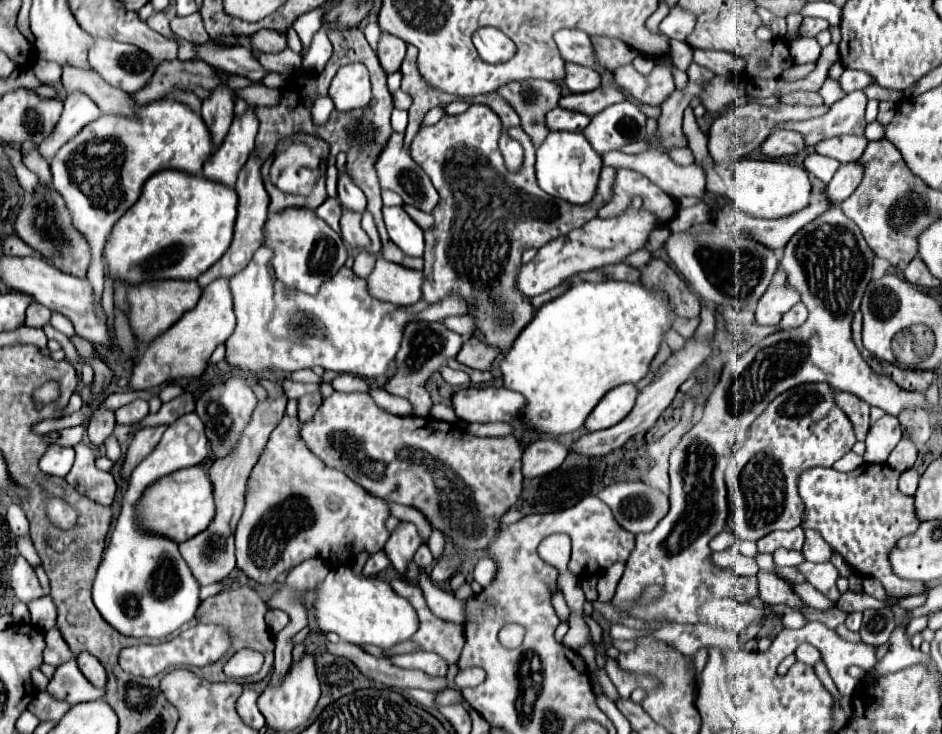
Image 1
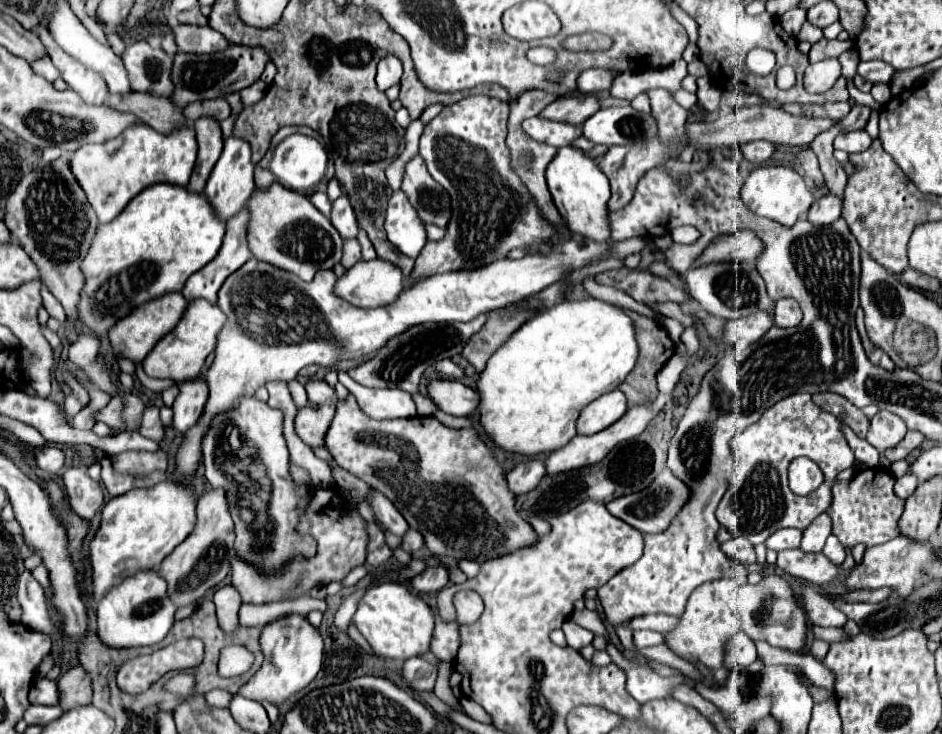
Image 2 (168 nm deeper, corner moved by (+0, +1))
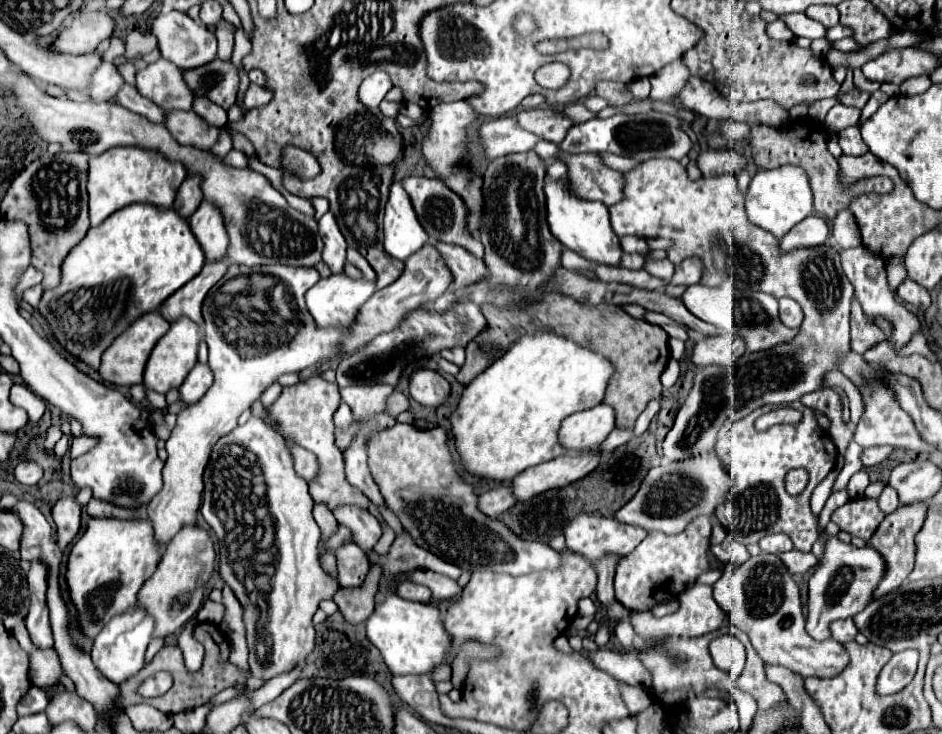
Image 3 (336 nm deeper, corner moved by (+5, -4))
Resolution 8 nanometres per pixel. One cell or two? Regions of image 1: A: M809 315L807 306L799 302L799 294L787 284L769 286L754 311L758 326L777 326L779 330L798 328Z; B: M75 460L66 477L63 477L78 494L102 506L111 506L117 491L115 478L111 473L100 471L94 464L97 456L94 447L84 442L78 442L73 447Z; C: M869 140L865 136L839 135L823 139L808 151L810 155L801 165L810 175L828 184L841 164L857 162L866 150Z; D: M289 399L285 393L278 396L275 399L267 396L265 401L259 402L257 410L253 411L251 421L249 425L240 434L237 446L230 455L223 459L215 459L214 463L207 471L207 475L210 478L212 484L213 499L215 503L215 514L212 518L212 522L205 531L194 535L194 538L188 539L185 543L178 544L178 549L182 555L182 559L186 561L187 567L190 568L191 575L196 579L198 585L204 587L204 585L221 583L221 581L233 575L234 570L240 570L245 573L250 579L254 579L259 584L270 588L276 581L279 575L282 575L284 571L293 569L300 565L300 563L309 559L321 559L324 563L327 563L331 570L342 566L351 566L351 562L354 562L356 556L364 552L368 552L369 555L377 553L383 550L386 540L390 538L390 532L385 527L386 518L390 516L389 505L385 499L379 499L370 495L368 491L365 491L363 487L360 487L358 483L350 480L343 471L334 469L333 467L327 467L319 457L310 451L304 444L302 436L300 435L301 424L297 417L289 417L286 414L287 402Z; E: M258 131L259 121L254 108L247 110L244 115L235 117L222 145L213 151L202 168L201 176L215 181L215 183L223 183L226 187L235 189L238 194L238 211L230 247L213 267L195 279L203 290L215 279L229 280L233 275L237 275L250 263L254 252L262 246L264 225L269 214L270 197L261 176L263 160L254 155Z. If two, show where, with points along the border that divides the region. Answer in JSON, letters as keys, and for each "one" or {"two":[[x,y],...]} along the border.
{"A":{"two":[[799,302],[796,302],[781,317],[777,326]]},"B":"one","C":{"two":[[811,150],[835,158],[841,163]]},"D":{"two":[[285,413],[270,432],[269,439],[246,481],[244,507],[234,531],[236,568]]},"E":{"two":[[253,155],[241,167],[235,182],[235,188]]}}

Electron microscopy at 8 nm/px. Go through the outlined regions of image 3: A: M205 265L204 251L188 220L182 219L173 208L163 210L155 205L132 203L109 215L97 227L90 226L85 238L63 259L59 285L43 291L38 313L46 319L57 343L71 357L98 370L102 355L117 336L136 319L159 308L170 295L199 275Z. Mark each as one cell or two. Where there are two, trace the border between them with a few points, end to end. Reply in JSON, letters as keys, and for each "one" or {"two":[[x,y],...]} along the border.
{"A":"one"}

